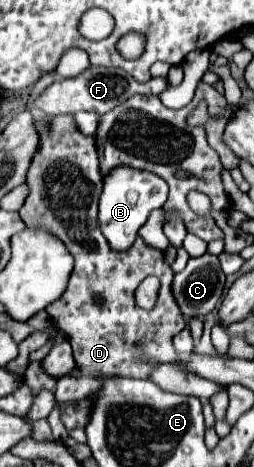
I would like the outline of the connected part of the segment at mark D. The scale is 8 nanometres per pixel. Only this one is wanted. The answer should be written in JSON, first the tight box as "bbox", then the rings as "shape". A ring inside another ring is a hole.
{"bbox":[20,114,186,402],"shape":[[[70,114],[64,116],[52,116],[48,122],[36,122],[36,130],[44,136],[44,146],[36,148],[36,154],[30,162],[30,170],[26,176],[28,184],[28,198],[20,210],[20,218],[28,228],[44,228],[52,236],[60,238],[68,252],[74,256],[74,270],[68,282],[66,292],[52,304],[46,306],[46,312],[52,316],[58,330],[66,334],[66,338],[72,344],[74,360],[78,364],[78,370],[72,376],[58,380],[58,402],[68,400],[80,400],[86,398],[90,392],[98,390],[102,386],[104,376],[126,376],[126,378],[148,378],[152,366],[162,362],[178,360],[178,354],[172,346],[172,336],[180,332],[186,326],[184,316],[180,314],[180,308],[176,306],[176,298],[172,294],[172,268],[164,262],[164,252],[156,248],[148,248],[140,238],[134,242],[134,246],[126,252],[114,252],[106,238],[100,232],[98,224],[98,198],[102,194],[102,174],[98,166],[98,152],[96,152],[96,140],[94,136],[86,136],[76,128],[76,122]],[[156,274],[160,278],[160,296],[156,302],[156,308],[152,312],[142,310],[136,306],[134,292],[140,286],[140,282]],[[104,298],[104,304],[98,306],[94,300]],[[134,342],[142,342],[142,352],[134,350]]]}

